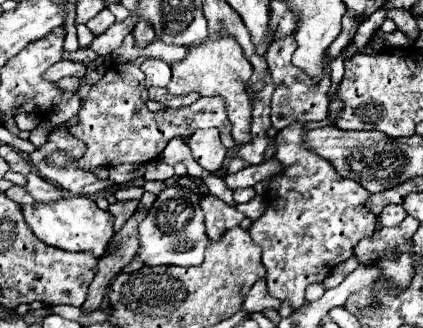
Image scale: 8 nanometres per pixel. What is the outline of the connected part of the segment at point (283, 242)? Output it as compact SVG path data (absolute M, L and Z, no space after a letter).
M295 122L277 132L275 136L277 148L275 148L273 158L281 162L283 170L275 174L275 178L269 184L267 210L249 228L251 238L263 250L261 260L263 260L263 266L267 268L265 280L267 280L269 296L291 304L293 310L299 310L305 304L305 288L313 282L323 282L323 278L331 272L331 268L351 258L353 246L361 238L371 236L377 224L377 216L365 208L369 192L361 188L361 184L357 184L355 180L341 178L337 170L325 158L317 156L305 146L305 132L307 132L305 126L307 124L303 122Z

